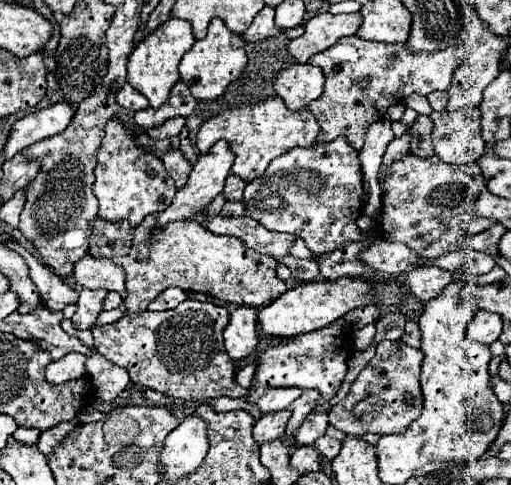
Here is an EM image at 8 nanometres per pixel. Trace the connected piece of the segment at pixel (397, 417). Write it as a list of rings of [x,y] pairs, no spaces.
[[[383,340],[377,346],[377,354],[373,360],[359,372],[359,376],[353,380],[351,390],[347,396],[357,394],[371,394],[381,400],[381,406],[377,410],[377,416],[371,422],[357,422],[355,434],[365,432],[377,432],[377,434],[401,434],[407,430],[407,426],[419,418],[423,408],[423,394],[419,388],[419,370],[421,370],[423,352],[417,348],[411,348],[409,344],[397,340]]]

